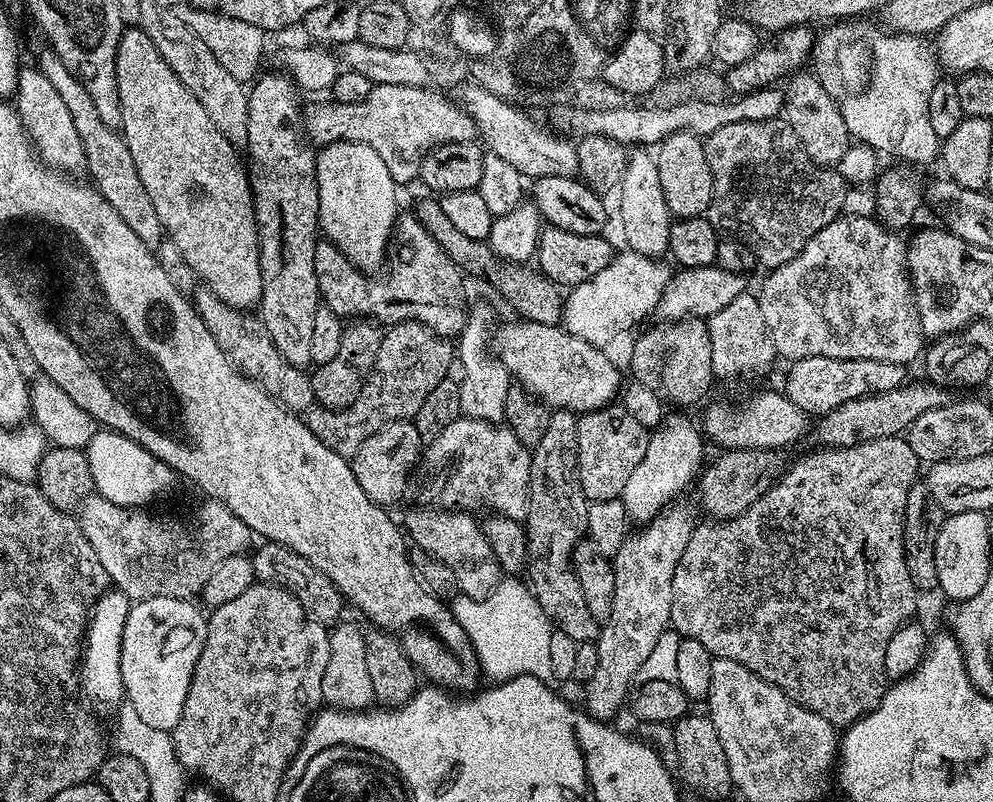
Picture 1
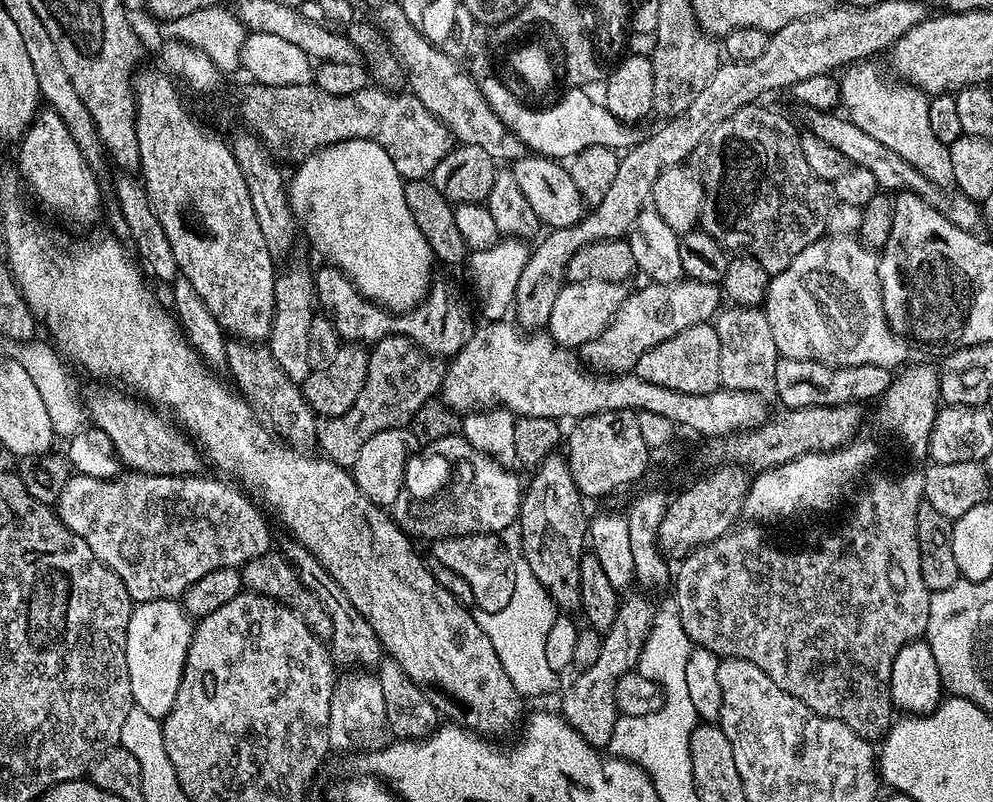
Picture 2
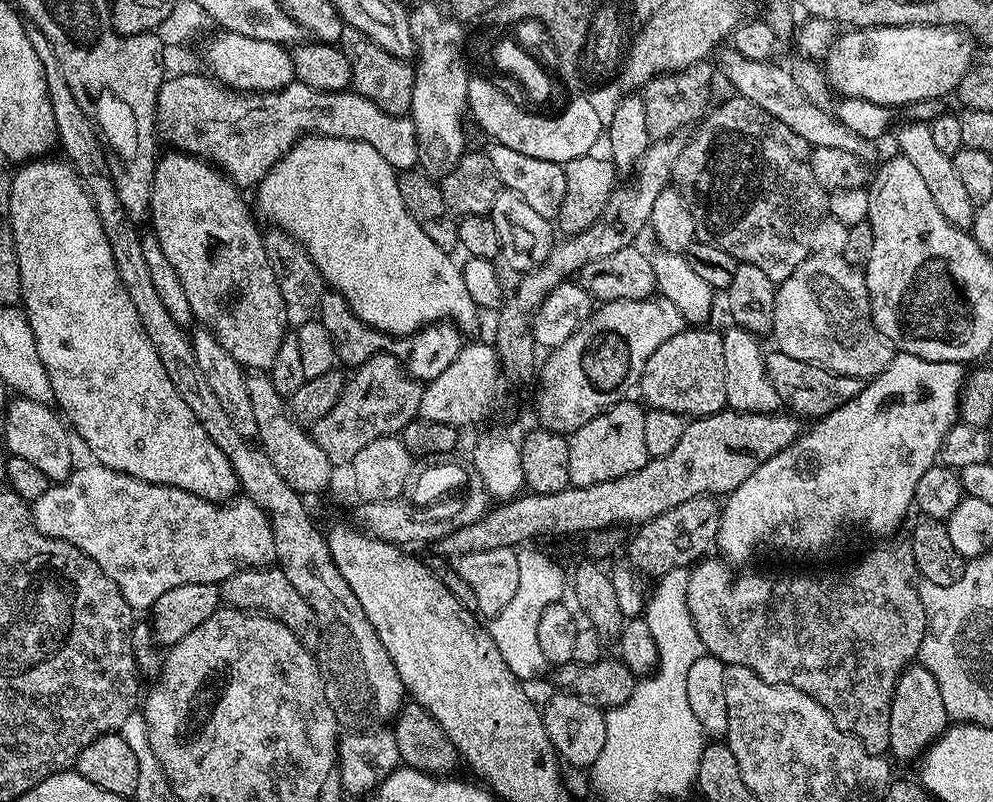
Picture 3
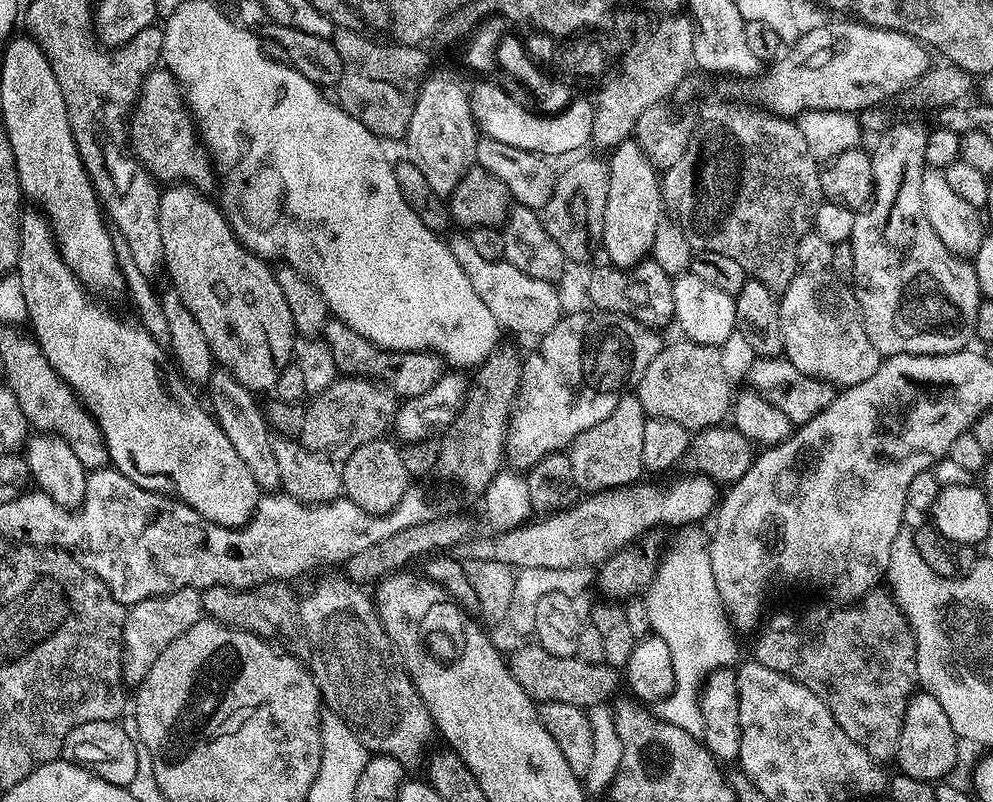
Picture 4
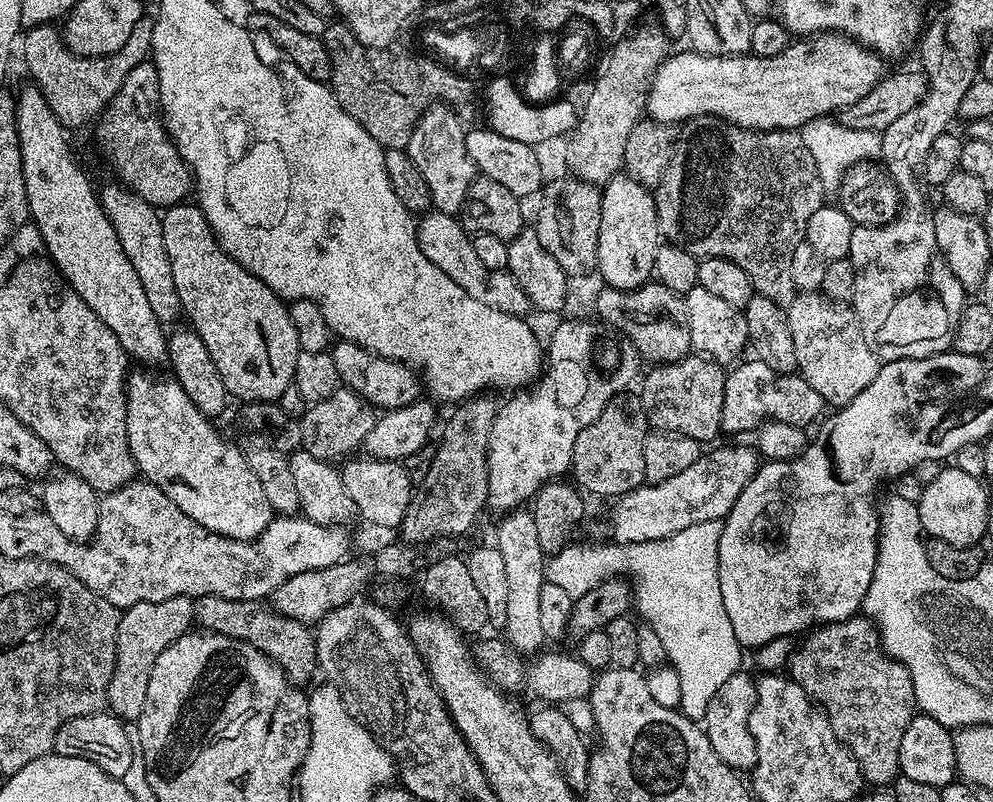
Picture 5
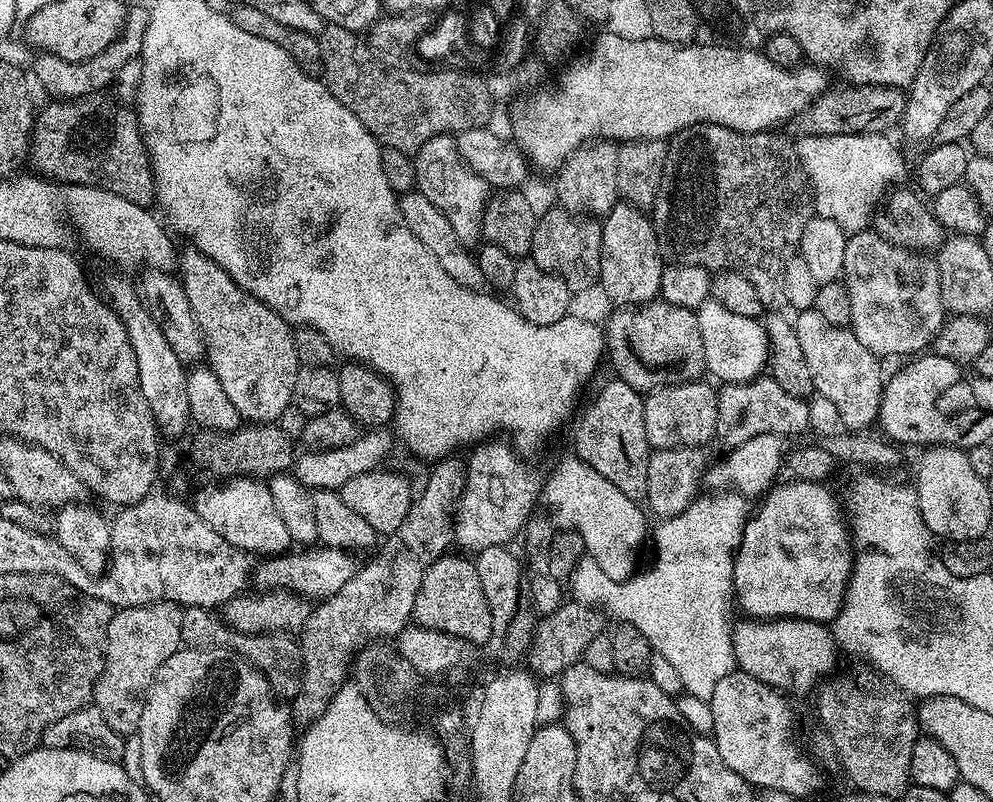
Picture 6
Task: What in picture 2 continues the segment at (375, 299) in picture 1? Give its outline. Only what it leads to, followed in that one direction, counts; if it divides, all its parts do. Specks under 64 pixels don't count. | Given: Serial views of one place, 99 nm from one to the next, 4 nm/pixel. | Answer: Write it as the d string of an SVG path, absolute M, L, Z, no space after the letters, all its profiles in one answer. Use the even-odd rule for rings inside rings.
M323 266L314 272L314 300L330 313L341 341L361 346L371 346L387 336L409 336L417 346L433 358L456 356L470 342L476 332L478 320L472 317L466 301L452 284L433 283L427 296L408 312L389 312L388 309L367 300L354 286L354 282L341 268Z

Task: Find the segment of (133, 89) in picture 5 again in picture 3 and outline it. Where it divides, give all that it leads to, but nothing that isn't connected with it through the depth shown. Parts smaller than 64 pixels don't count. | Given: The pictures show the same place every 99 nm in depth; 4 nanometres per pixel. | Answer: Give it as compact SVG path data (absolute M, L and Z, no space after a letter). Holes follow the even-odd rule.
M184 72L181 76L169 75L162 82L162 86L158 90L158 98L156 99L156 132L159 139L164 140L175 151L186 152L189 156L196 156L199 160L207 160L208 163L216 165L237 188L241 190L255 189L259 184L261 178L268 173L270 169L278 163L281 158L289 152L305 136L333 136L339 140L361 140L370 146L374 146L374 150L378 150L378 154L382 154L382 158L386 158L386 162L391 168L397 170L412 170L417 167L420 159L418 152L418 138L414 130L414 122L407 115L395 116L394 114L386 114L386 110L382 110L378 106L374 106L374 102L370 102L370 98L362 98L362 94L358 94L354 90L345 90L342 92L323 92L322 90L314 90L310 86L293 82L286 85L284 88L279 88L277 92L238 92L234 88L228 88L225 84L220 83L219 80L213 78L211 75L203 74L199 76L196 72Z

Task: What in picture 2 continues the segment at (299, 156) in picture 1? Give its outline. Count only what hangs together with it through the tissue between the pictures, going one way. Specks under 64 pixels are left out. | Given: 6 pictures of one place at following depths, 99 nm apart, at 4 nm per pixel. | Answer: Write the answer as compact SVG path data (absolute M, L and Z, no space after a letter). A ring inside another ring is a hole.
M288 268L274 282L274 322L266 341L274 354L274 362L282 366L286 376L301 385L311 374L310 322L314 315L314 276L304 268Z

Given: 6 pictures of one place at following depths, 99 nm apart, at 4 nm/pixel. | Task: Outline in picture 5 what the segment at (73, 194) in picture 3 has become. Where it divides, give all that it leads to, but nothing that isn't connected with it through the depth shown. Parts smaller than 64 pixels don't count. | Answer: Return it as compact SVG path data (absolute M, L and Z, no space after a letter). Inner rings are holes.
M152 370L136 371L126 380L126 434L139 475L147 483L157 484L162 494L166 494L166 498L170 498L170 502L182 510L182 514L194 518L194 522L206 526L206 530L214 530L235 540L258 538L270 526L274 513L262 485L258 483L258 474L250 470L247 455L220 437L219 430L212 425L215 423L204 416L194 402L190 402L186 390L182 390L171 375L155 376Z

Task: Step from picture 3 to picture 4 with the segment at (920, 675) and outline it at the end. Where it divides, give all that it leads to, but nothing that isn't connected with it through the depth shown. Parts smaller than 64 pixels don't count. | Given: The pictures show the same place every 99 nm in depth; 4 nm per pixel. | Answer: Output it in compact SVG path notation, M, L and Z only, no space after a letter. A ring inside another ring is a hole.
M917 690L912 693L906 706L906 714L902 722L902 734L898 734L898 750L895 767L910 778L940 782L952 772L956 764L956 744L958 737L954 734L954 726L950 726L950 718L946 718L946 710L942 710L934 694Z

